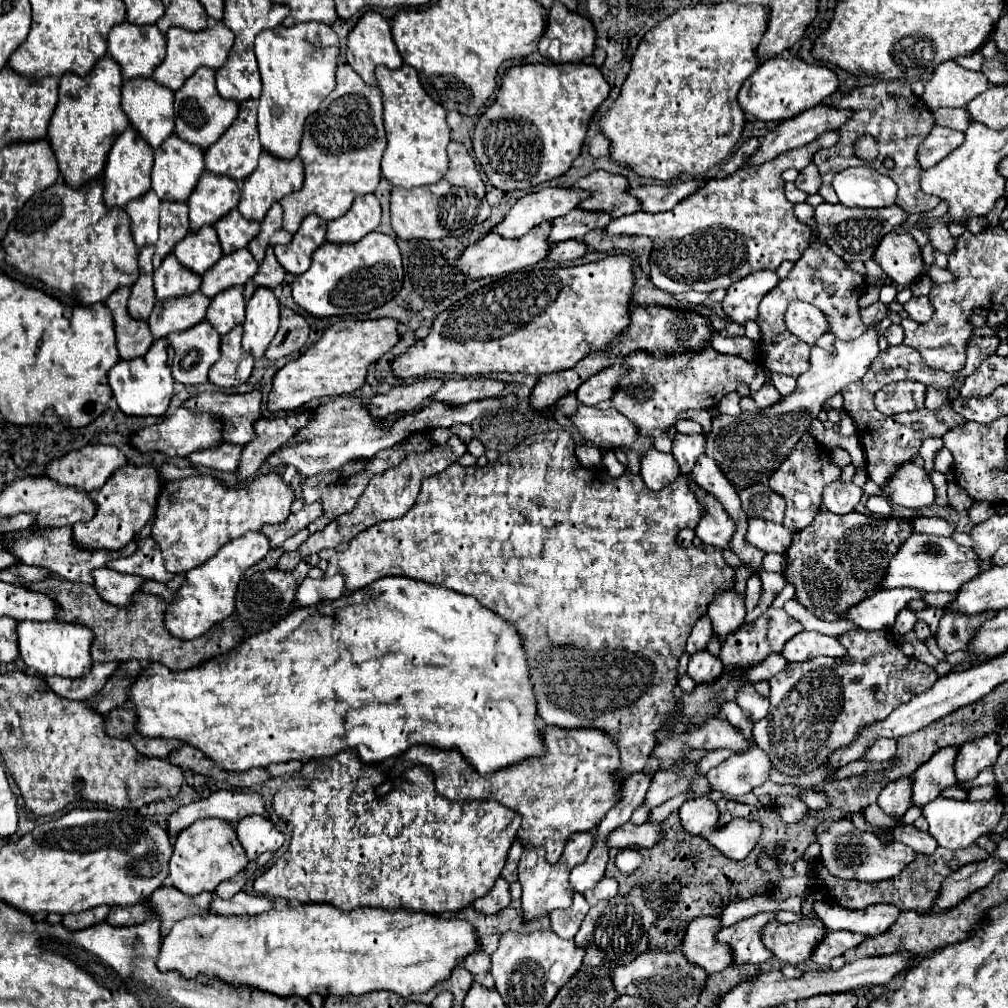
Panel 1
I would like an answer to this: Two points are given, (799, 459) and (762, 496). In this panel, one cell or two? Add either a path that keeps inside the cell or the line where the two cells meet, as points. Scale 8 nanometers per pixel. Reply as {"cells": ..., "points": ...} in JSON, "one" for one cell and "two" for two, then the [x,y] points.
{"cells":"two","points":[[769,483],[769,487],[772,490],[775,490],[775,493],[781,494],[786,499],[786,511],[783,519],[783,525]]}

